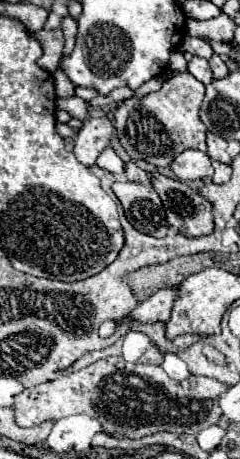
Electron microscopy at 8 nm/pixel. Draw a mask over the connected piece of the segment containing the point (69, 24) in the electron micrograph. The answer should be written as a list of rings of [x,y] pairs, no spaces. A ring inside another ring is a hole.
[[[67,16],[67,18],[63,20],[63,26],[61,26],[61,30],[65,32],[65,48],[63,48],[63,52],[65,52],[65,56],[67,56],[67,54],[71,54],[71,50],[75,48],[77,22],[75,22],[71,16]]]

